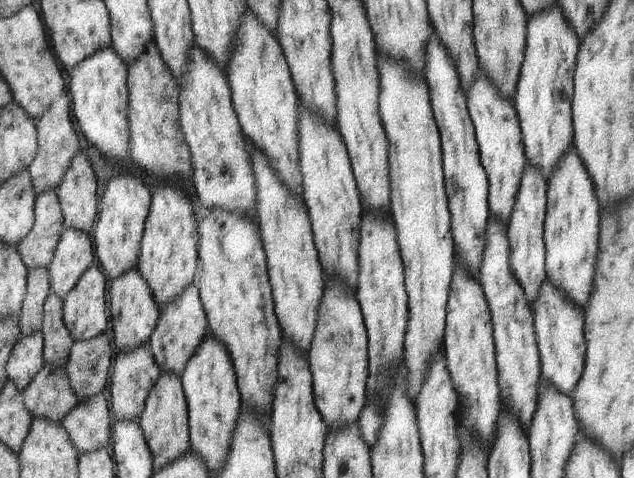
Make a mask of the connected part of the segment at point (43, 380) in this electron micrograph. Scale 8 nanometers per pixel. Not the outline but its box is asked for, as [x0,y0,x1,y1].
[23,364,81,424]

